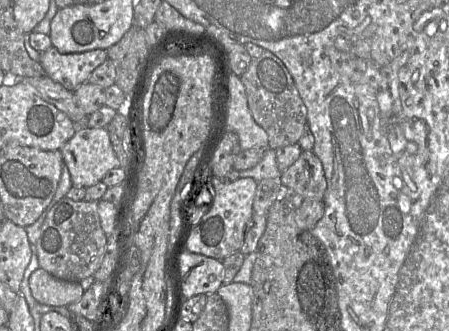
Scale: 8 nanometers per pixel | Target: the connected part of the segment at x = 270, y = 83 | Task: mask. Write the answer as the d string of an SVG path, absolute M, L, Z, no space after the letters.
M265 50L260 57L251 60L245 73L239 77L245 87L252 117L268 135L268 147L278 149L298 143L307 125L307 109L283 62Z

